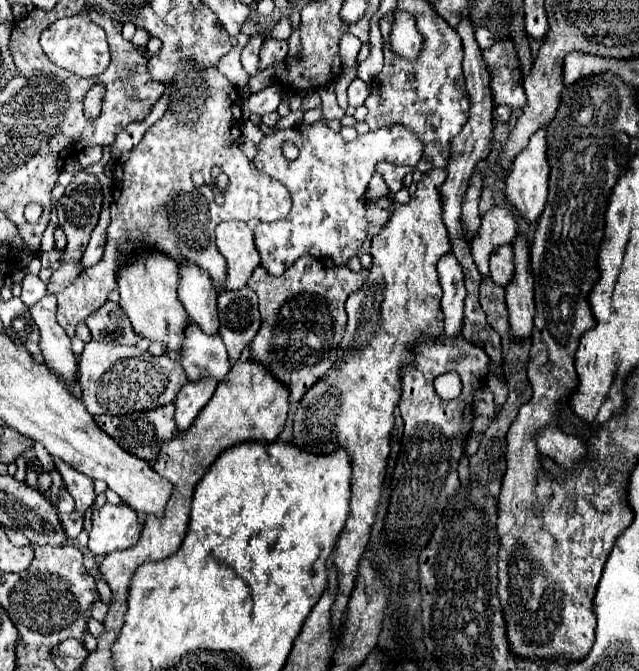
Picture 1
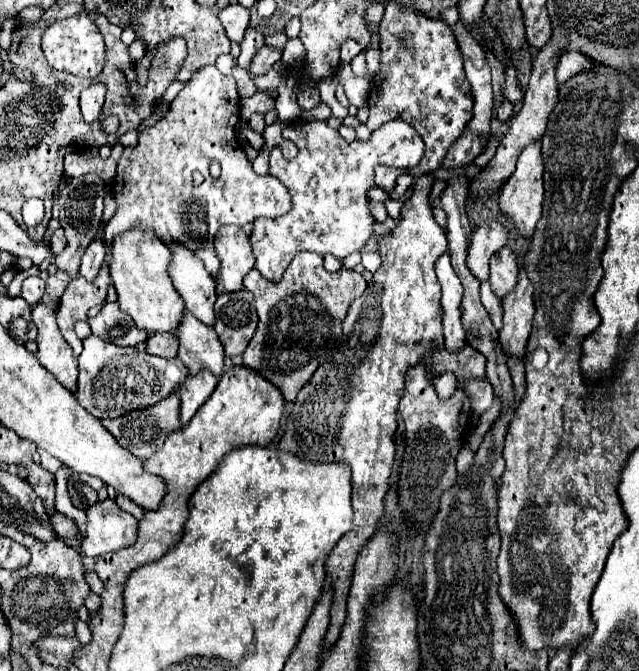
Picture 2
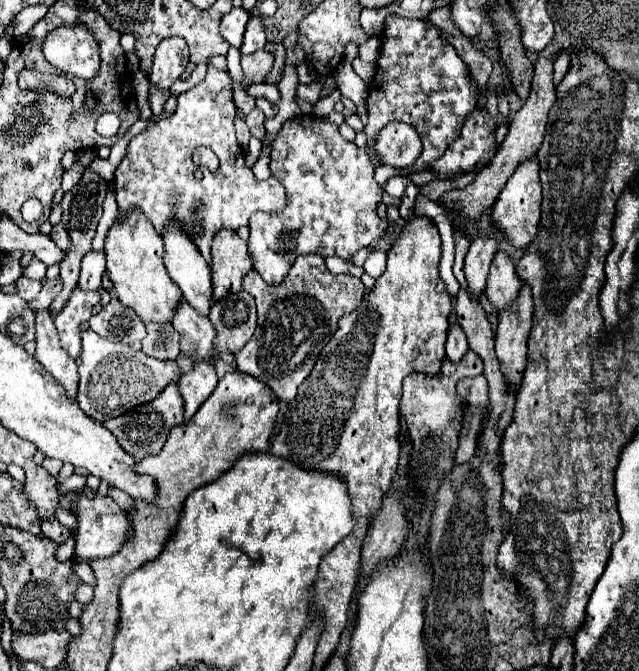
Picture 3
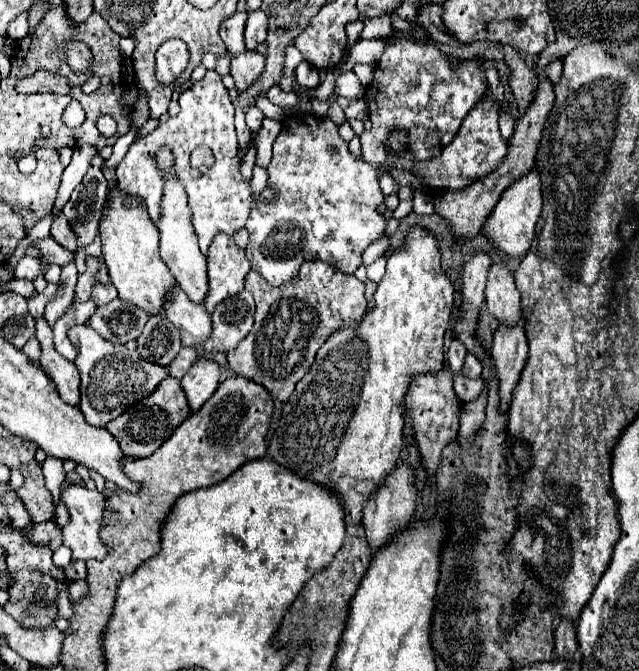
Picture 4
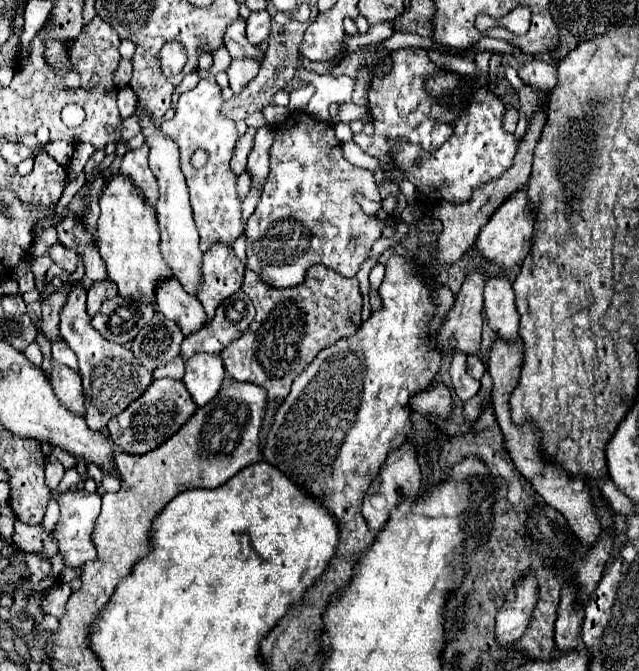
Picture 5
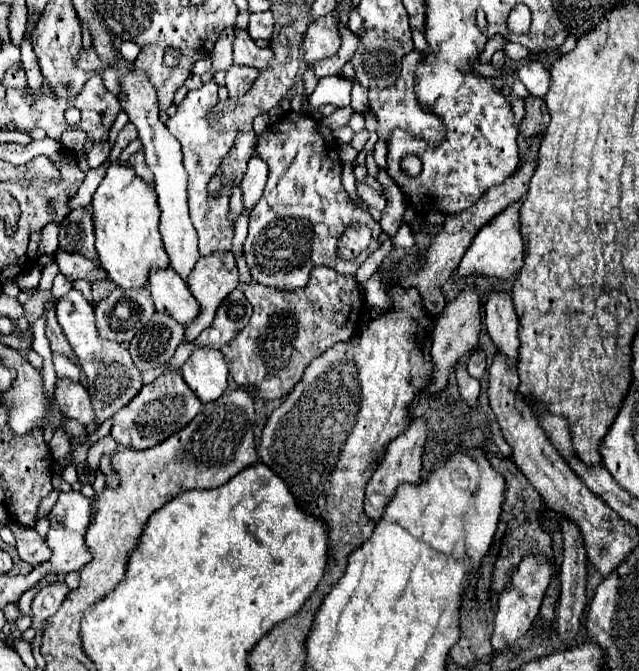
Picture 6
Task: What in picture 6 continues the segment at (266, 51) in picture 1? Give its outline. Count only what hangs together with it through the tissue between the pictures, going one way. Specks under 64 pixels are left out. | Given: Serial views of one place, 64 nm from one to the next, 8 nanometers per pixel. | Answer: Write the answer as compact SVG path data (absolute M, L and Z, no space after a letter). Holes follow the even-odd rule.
M232 64L226 72L226 88L230 92L230 98L242 96L252 86L252 80L256 80L256 76L258 76L256 68Z

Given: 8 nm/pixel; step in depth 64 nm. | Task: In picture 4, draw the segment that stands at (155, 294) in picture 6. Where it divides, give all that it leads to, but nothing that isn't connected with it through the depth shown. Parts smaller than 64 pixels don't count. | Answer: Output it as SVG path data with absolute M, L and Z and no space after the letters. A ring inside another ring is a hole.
M180 288L168 296L168 310L164 314L178 328L182 346L186 348L200 348L212 334L212 322L206 308L192 304Z

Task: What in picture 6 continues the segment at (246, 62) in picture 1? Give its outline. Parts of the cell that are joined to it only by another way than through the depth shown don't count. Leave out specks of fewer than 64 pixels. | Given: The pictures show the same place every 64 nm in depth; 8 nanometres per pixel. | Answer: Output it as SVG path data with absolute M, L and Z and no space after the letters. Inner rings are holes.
M270 10L260 14L250 14L248 34L252 40L268 40L272 36L272 28L274 28L274 16Z

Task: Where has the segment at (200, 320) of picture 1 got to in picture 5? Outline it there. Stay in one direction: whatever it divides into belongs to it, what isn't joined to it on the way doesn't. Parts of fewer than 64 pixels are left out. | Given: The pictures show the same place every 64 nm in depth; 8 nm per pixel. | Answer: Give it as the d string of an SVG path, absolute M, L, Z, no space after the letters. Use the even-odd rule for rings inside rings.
M138 102L136 112L140 114L140 126L142 132L146 136L146 142L150 144L150 168L154 172L154 176L158 178L160 184L160 198L156 204L156 212L158 212L158 226L160 226L160 250L162 256L166 260L166 264L170 266L172 274L176 276L176 280L182 284L182 288L190 294L190 296L198 296L200 292L200 280L202 280L202 252L198 248L198 232L194 226L194 218L192 218L192 210L190 210L190 202L188 202L188 186L184 182L184 174L180 170L178 164L178 148L172 140L168 140L168 136L160 136L160 130L152 124L148 112L144 110L144 106Z

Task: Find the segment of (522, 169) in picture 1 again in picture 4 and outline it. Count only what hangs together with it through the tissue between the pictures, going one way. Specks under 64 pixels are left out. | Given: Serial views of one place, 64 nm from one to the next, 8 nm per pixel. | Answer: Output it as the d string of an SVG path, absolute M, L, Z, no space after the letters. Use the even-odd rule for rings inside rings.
M536 166L528 172L524 172L520 178L516 178L506 192L502 192L498 204L494 206L492 214L486 220L486 234L494 240L496 248L500 252L506 252L508 256L524 256L534 240L536 222L540 218L540 204L542 204L542 192L540 192L540 176L536 172Z

